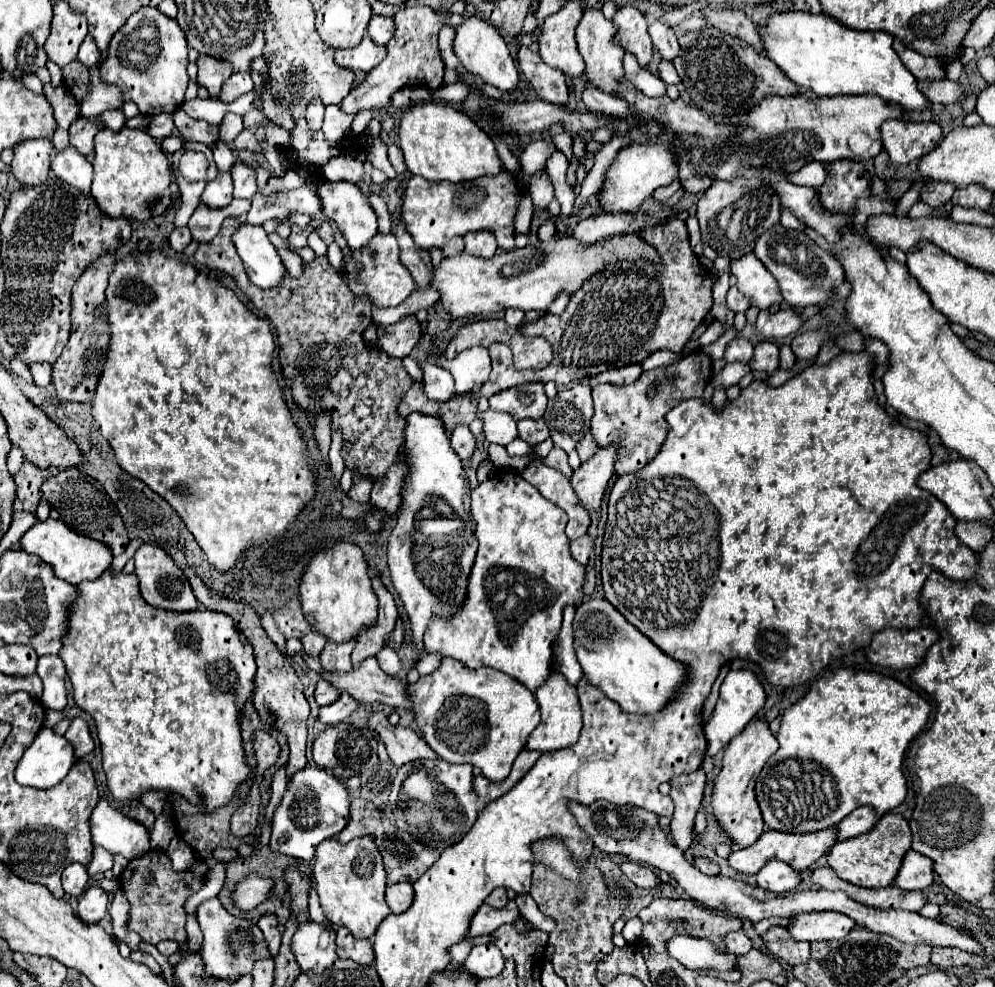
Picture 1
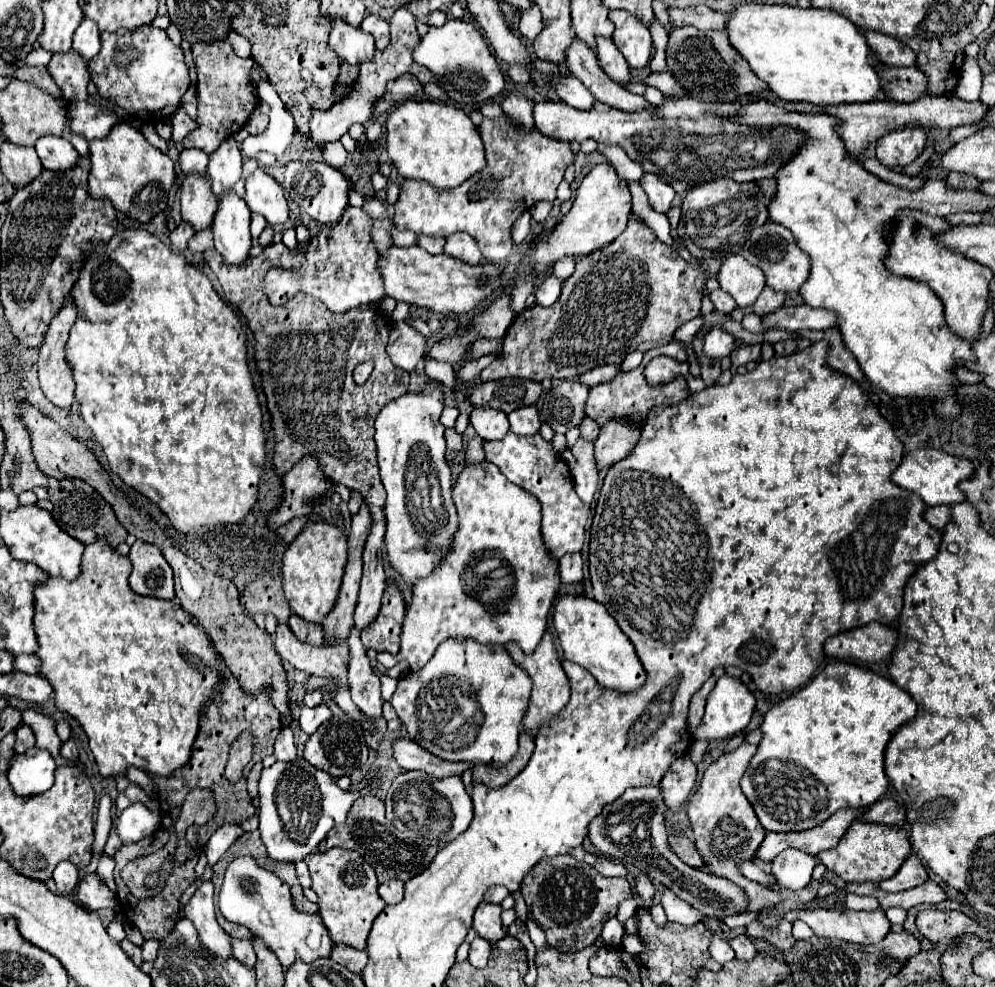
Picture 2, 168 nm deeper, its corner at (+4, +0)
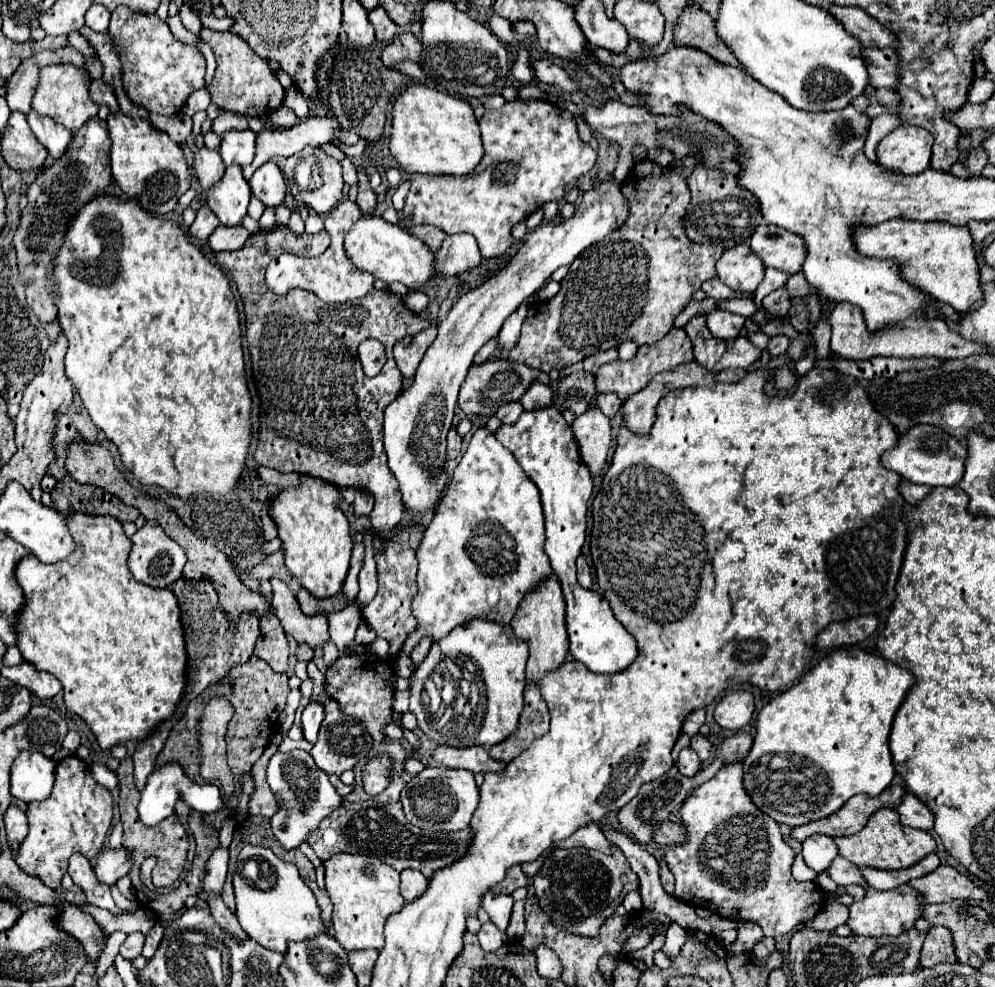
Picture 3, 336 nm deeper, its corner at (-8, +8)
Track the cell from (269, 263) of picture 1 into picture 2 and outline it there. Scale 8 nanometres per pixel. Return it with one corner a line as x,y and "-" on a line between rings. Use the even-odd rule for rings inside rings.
234,192
222,196
212,224
214,246
228,264
246,266
252,250
250,210

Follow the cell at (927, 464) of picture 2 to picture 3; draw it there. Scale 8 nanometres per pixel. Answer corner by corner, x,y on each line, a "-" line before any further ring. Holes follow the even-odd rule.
914,424
908,432
900,434
898,444
882,454
882,466
896,472
900,478
924,486
956,486
964,476
966,448
948,432
932,424

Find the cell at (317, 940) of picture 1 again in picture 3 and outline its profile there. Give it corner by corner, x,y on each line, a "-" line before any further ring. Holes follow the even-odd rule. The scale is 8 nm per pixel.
244,846
238,854
236,868
234,868
234,894
236,894
236,918
244,932
262,944
268,950
284,954
288,948
288,940
306,940
316,936
318,932
328,932
328,928
320,920
320,908
312,890
304,884
298,874
298,868
290,862
280,860
272,850
262,846
-
248,858
266,860
272,866
274,882
270,886
260,888
252,880
242,876
244,864

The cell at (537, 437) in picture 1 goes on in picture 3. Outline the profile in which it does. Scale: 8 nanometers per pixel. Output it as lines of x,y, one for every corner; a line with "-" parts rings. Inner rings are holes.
538,382
538,384
530,384
530,388
524,392
522,396
522,406
524,410
538,410
538,408
546,408
552,404
552,388

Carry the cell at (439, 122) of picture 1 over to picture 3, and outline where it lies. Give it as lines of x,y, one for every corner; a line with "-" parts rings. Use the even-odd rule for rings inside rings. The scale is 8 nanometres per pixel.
424,84
408,86
394,100
390,154
408,174
470,174
482,160
482,138
472,106
458,96
438,92

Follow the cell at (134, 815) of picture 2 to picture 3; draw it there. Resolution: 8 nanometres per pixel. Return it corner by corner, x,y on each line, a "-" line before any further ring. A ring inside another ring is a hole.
170,762
170,764
162,764
158,766
150,776
148,776
148,784
142,790
142,798
138,804
138,814
144,826
154,826
160,824
164,818
168,818
170,814
174,814
174,806
178,800
184,800
190,808
194,808
200,814
214,814
220,810
226,810
226,800
222,798
218,786
214,784
196,784
192,782
184,770
180,768
178,762

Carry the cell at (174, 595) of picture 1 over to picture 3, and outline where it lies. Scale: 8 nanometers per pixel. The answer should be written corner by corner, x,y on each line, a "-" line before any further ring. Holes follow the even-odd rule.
156,520
146,522
140,530
136,530
136,534
130,536
130,540
132,540
132,550
128,556
128,568
138,582
152,588
166,588
168,584
176,582
182,576
186,564
186,552
176,540
166,536
166,532

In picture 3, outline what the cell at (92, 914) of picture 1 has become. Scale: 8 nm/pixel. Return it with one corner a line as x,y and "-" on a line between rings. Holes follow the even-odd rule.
104,848
98,856
96,856
96,876
100,882
104,884
114,884
116,880
120,880
122,876
126,876
132,868
132,862
130,860
130,854
126,848

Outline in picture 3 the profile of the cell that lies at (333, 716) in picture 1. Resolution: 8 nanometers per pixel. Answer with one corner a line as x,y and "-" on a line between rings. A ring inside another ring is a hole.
310,702
302,712
302,732
304,732
304,740
308,740
310,744
314,744
318,736
322,716
324,716
324,706
318,702

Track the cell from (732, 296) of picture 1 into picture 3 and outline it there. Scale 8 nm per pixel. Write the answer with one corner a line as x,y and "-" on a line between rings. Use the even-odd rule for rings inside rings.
710,278
702,282
702,290
706,292
708,298
714,298
714,300
728,300
732,296
732,290
726,284
722,284
718,278

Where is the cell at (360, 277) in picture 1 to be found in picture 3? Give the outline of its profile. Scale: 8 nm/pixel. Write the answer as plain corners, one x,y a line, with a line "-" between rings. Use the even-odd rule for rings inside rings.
344,200
338,204
324,220
324,230
330,234
330,246
324,254
316,258
300,258
294,254
280,254
276,260
270,262
266,270
266,284
274,294
286,294
292,288
302,288
314,292
324,302
344,304
356,298
362,298
370,292
374,284
374,276
370,272
360,272
352,266
352,262
344,254
344,234
352,228
352,224
360,218
360,210
356,202

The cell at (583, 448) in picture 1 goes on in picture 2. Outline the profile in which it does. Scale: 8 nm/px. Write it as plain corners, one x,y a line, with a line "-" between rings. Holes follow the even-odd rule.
590,418
582,420
582,424
580,424
580,436
584,440
596,440
598,432
600,432
600,428
598,428
598,424
594,420
590,420

